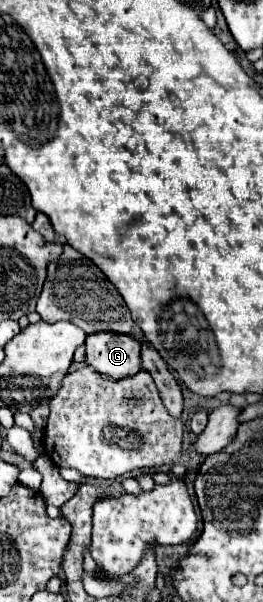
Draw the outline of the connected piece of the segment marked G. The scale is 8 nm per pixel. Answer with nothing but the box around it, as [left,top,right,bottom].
[86,333,142,379]

